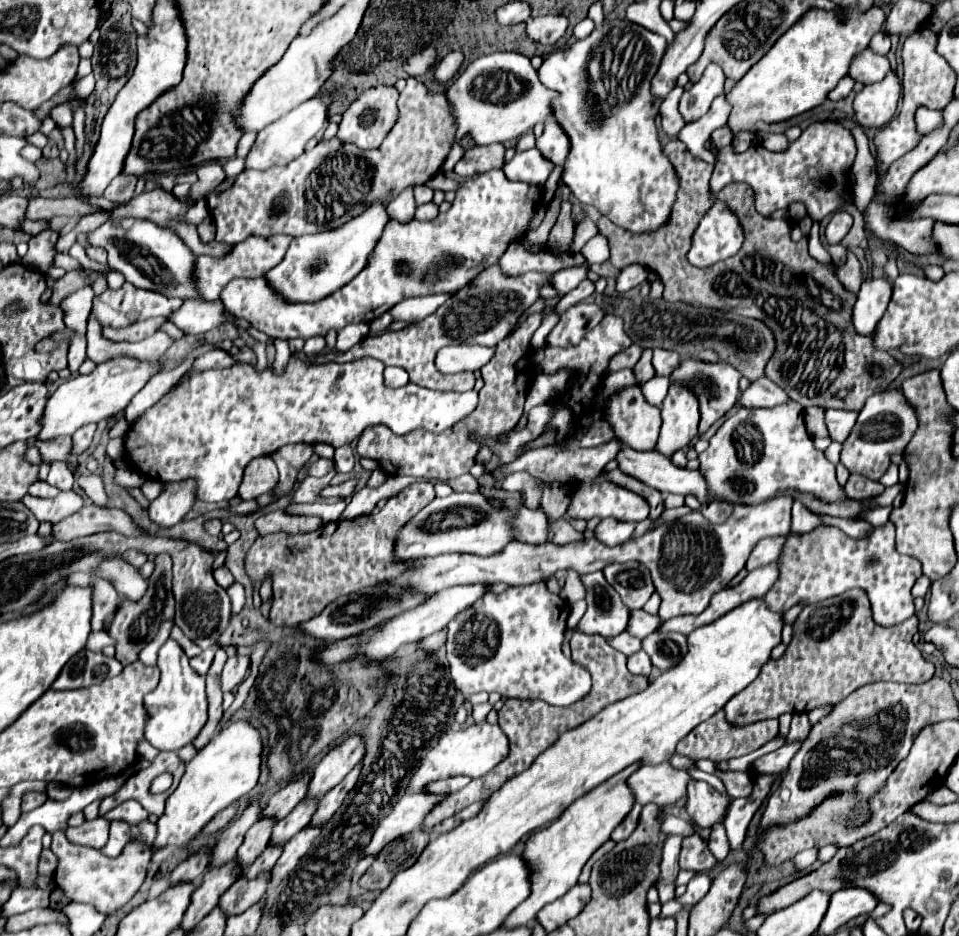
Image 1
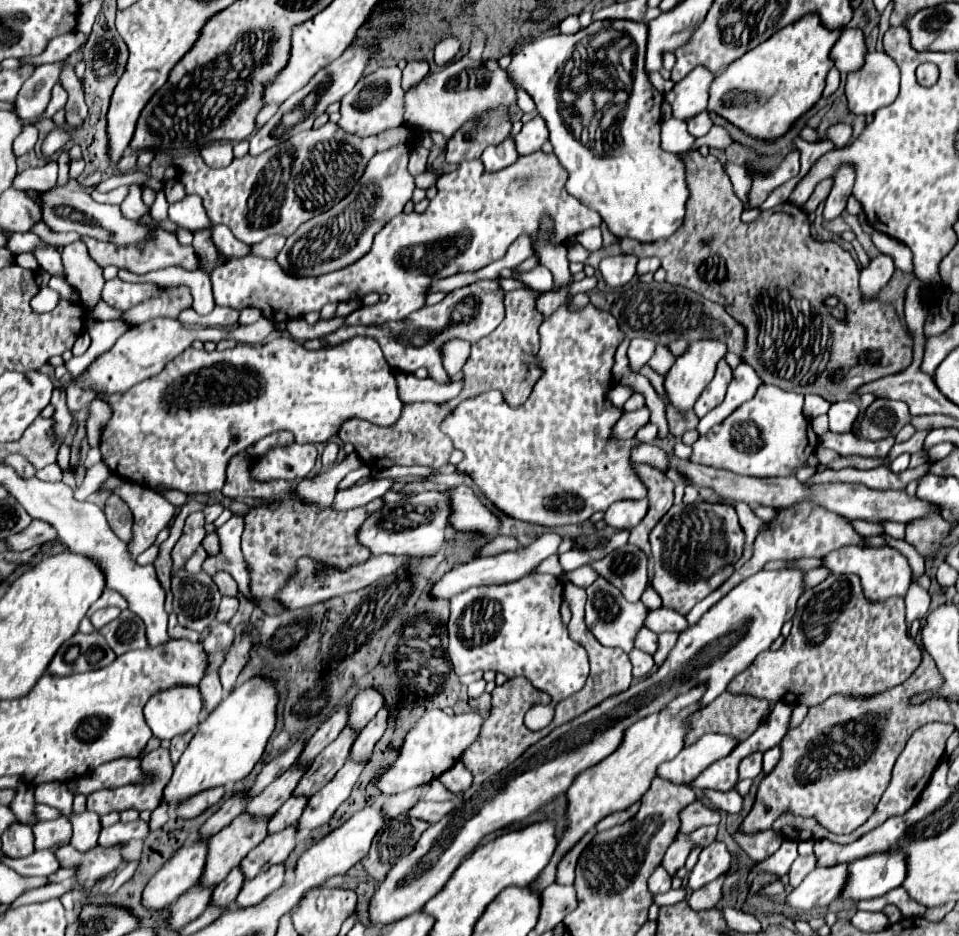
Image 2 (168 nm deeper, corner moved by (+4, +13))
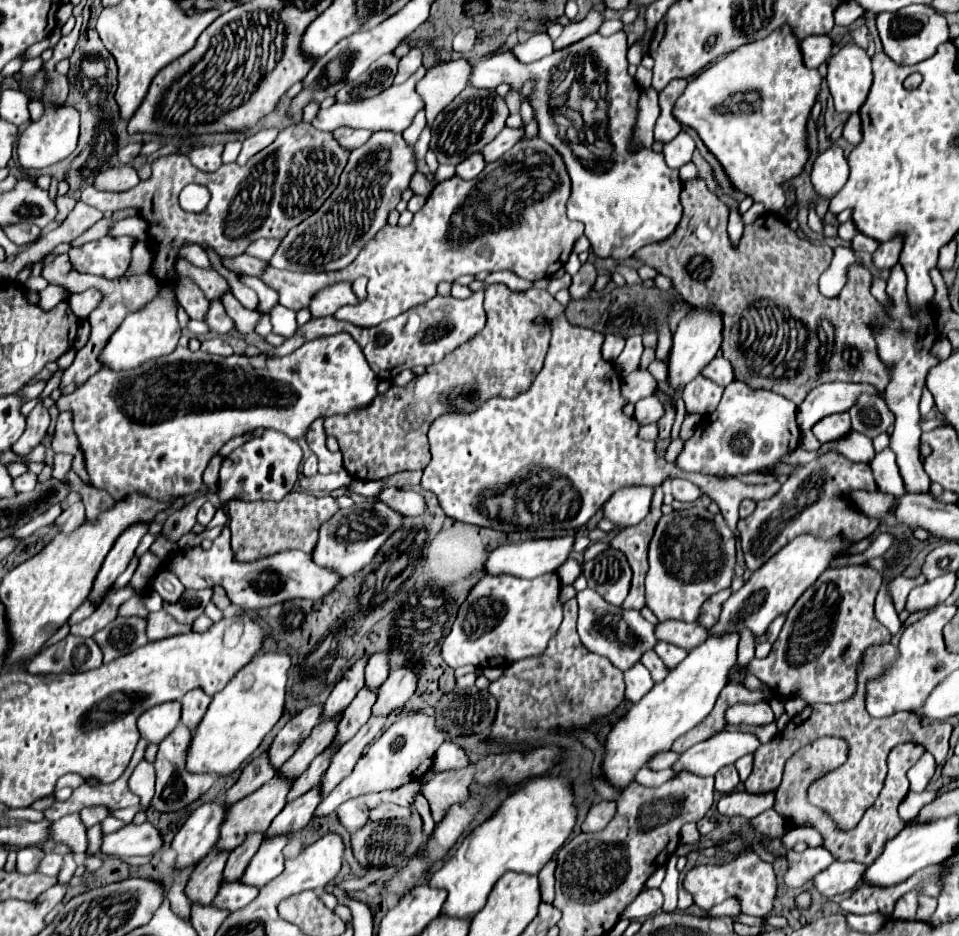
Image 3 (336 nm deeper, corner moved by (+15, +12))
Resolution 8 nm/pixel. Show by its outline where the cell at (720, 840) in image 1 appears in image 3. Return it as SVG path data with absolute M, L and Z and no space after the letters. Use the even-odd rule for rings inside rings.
M744 852L732 862L724 864L698 864L686 872L682 886L692 892L694 902L702 910L710 910L712 906L724 902L730 896L738 896L742 900L742 912L750 916L766 916L772 910L772 898L776 894L776 874L772 864L764 862L754 852Z

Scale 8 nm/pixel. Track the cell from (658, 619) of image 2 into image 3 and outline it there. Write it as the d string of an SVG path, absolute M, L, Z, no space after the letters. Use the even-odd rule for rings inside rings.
M668 620L668 622L658 622L654 626L656 630L656 638L670 642L674 646L680 646L684 650L692 650L696 646L700 646L706 640L706 628L698 626L698 624L688 624L688 622L676 622L676 620Z

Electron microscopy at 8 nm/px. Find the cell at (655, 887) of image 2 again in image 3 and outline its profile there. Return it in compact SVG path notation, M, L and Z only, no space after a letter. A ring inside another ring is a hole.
M646 888L646 890L642 890L642 892L636 896L636 900L624 910L622 916L628 918L628 920L644 920L644 918L648 918L648 916L660 912L662 902L664 902L664 898L662 898L662 892L660 892L660 890L656 890L656 888Z

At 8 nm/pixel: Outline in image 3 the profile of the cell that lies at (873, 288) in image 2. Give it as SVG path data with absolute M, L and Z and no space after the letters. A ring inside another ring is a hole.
M898 238L890 240L890 242L884 242L878 246L878 250L872 254L872 262L878 270L884 270L884 268L892 268L896 262L898 262L898 256L900 256L900 246L902 242Z

